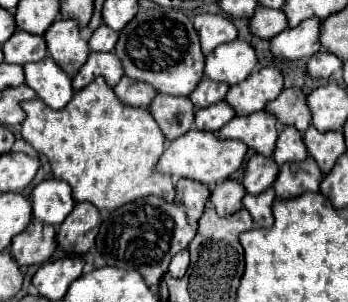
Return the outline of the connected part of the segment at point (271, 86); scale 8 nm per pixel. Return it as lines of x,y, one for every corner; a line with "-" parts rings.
263,67
249,75
243,83
229,87
225,101
235,109
237,115
251,115
263,111
283,89
283,77
275,67

